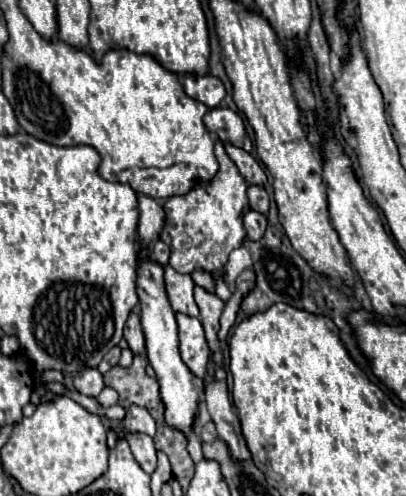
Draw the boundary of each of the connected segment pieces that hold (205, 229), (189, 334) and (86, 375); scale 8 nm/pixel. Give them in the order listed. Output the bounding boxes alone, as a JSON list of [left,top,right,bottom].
[[160,142,248,274],[176,314,210,380],[74,368,104,398]]

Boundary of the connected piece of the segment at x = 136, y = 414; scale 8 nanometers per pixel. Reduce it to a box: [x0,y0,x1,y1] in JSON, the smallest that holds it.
[122,406,156,437]

